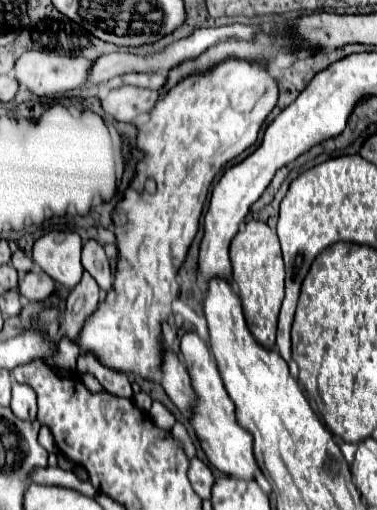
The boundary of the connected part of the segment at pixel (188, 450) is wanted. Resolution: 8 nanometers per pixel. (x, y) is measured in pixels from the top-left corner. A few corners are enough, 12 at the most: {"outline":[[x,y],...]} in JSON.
{"outline":[[177,422],[173,438],[183,446],[187,458],[195,456],[195,446],[187,430]]}

